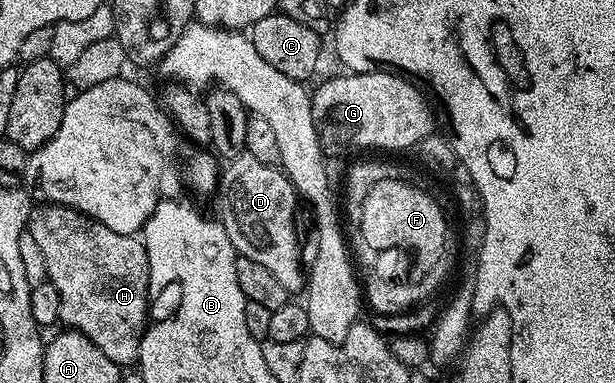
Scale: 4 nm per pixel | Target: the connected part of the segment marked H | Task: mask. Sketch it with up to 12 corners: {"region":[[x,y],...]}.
{"region":[[72,206],[27,232],[59,316],[118,366],[151,305],[145,243]]}

